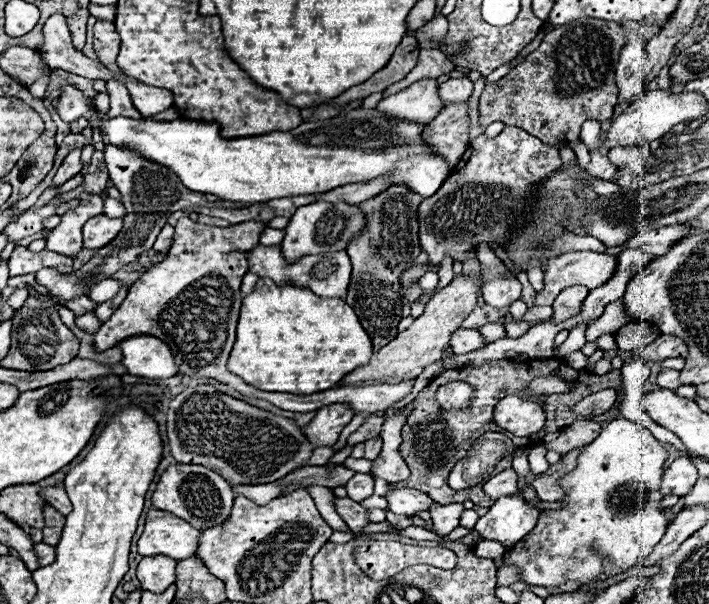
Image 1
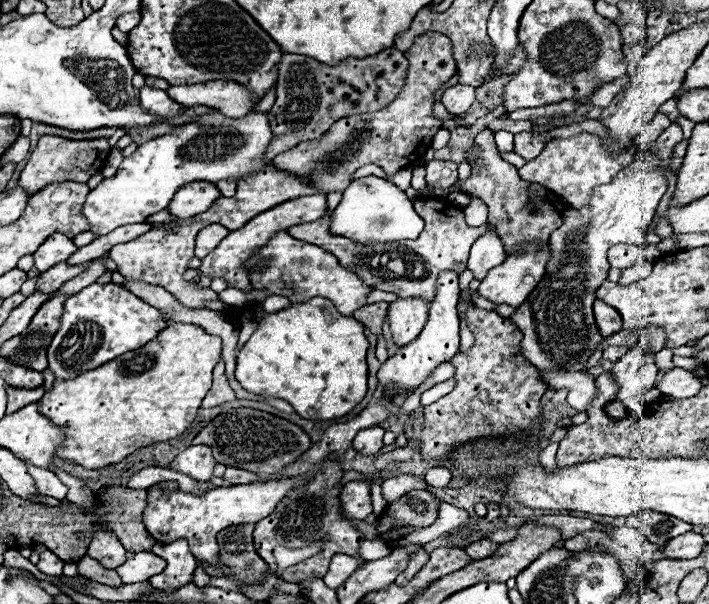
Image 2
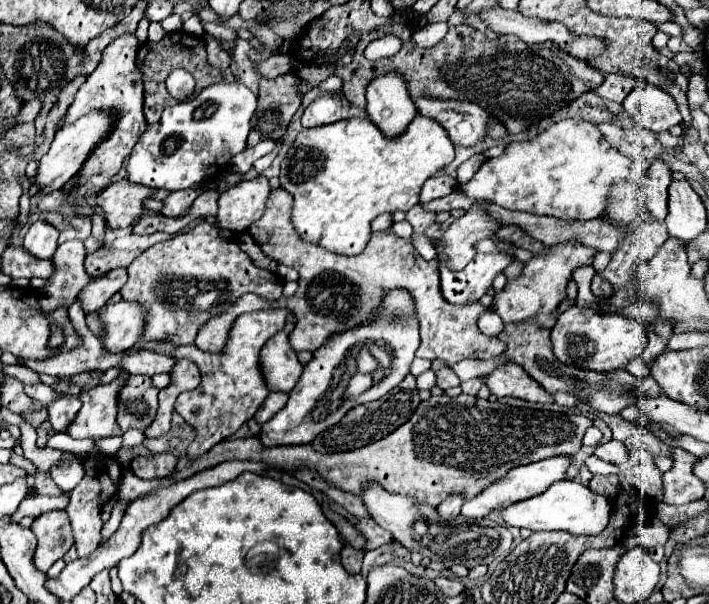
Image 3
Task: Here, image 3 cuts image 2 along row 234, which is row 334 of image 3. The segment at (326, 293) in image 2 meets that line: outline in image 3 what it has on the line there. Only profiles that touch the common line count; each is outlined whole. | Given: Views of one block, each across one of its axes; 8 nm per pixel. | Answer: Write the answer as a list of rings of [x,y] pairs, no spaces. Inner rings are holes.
[[[288,318],[288,326],[284,326],[280,334],[274,334],[264,344],[264,350],[260,350],[260,372],[270,392],[290,392],[302,374],[302,364],[288,342],[288,334],[294,326],[296,318]]]

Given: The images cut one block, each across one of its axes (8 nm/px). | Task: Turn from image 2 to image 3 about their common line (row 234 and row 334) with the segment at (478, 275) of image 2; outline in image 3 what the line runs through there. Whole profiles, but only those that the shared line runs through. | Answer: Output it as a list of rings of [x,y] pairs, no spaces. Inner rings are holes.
[[[486,310],[480,318],[478,318],[478,328],[482,330],[484,336],[498,336],[504,328],[504,322],[500,320],[500,316],[492,310]]]

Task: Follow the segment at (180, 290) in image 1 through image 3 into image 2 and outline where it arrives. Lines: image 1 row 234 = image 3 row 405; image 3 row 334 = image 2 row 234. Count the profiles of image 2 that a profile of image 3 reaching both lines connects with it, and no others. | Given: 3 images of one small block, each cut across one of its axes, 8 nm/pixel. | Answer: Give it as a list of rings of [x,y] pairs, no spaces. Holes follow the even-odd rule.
[[[312,194],[312,196],[300,196],[300,198],[294,198],[294,200],[286,200],[284,204],[278,204],[274,208],[270,208],[268,212],[262,212],[260,216],[254,216],[244,227],[230,232],[212,250],[212,254],[208,254],[202,260],[202,266],[198,268],[198,274],[200,276],[210,276],[212,280],[214,278],[224,278],[230,288],[238,288],[244,294],[250,294],[252,286],[250,286],[248,274],[242,270],[242,264],[244,264],[244,260],[248,260],[248,256],[252,256],[252,250],[262,248],[280,230],[288,230],[290,226],[304,224],[304,222],[314,222],[314,220],[322,218],[324,210],[326,210],[326,194]]]

